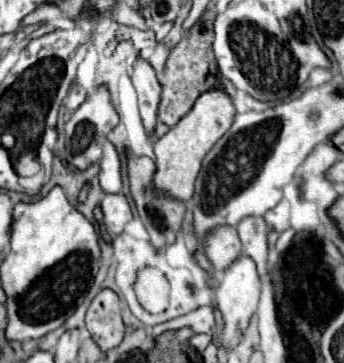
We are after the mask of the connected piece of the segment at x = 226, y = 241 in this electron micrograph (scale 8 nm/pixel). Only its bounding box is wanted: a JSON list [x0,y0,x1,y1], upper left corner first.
[207,227,243,271]

